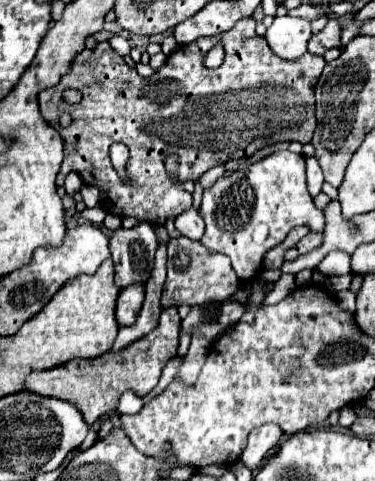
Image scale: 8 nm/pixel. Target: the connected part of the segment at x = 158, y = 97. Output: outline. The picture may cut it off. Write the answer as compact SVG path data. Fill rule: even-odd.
M250 17L250 19L242 19L242 23L236 23L234 29L230 29L226 35L220 35L220 37L210 37L210 39L196 39L194 43L190 45L182 45L178 47L166 61L166 65L162 69L158 69L150 79L142 79L134 69L128 67L128 63L110 47L110 43L98 43L96 49L84 49L78 59L74 61L74 67L70 69L70 75L64 75L62 81L52 87L52 89L44 89L40 95L38 95L38 103L40 103L40 111L42 111L42 117L52 125L56 127L56 131L62 135L64 139L64 163L60 167L60 173L58 173L58 179L56 183L58 185L64 185L64 179L70 171L76 171L84 185L96 185L100 189L100 207L106 211L106 213L112 213L112 215L120 215L120 217L136 217L140 221L156 221L156 223L164 223L166 219L176 219L180 213L184 213L186 209L192 207L192 195L188 191L184 191L178 183L186 183L186 181L196 181L202 173L206 173L208 169L212 169L214 165L222 165L222 163L228 163L230 159L244 159L244 157L250 157L254 155L256 151L268 147L268 145L274 145L274 143L282 143L282 141L300 141L302 145L310 143L312 139L312 133L314 133L314 127L316 127L316 117L314 117L314 87L318 83L318 77L326 65L324 57L320 55L312 55L312 53L304 53L302 57L294 59L294 61L286 61L282 57L278 57L274 51L270 51L270 45L266 41L266 37L258 37L254 33L254 27L256 27L256 21ZM216 43L222 43L224 49L226 49L226 57L224 57L224 63L218 67L218 69L206 69L204 67L204 55L216 45ZM66 89L78 89L82 93L82 101L78 105L70 105L66 101L62 101L62 91ZM62 113L70 113L72 117L72 123L68 127L62 127L60 125L60 115ZM144 115L158 115L158 121L150 121L146 119ZM112 143L124 143L128 149L130 149L130 157L128 157L128 163L126 163L126 173L128 173L128 179L130 183L124 183L120 179L120 175L114 171L112 163L110 163L110 155L108 155L108 149ZM168 155L176 155L178 157L178 171L176 171L176 179L178 183L174 181L174 177L166 171L164 167L164 161Z

